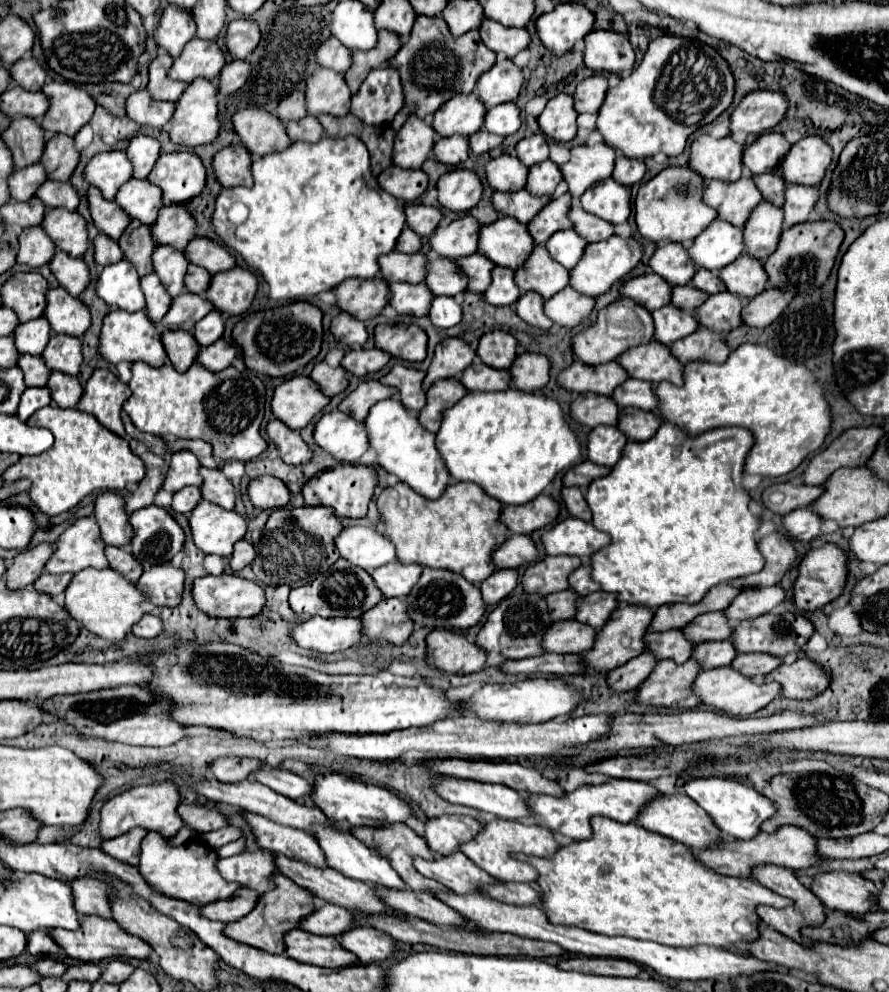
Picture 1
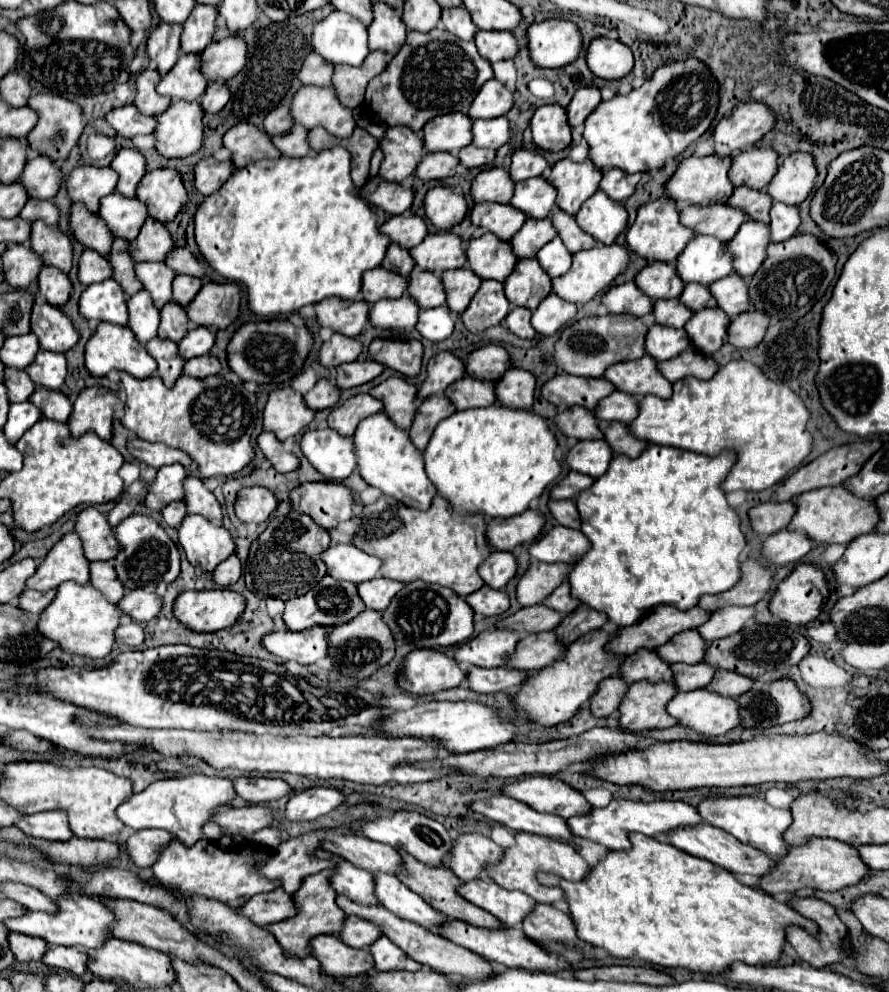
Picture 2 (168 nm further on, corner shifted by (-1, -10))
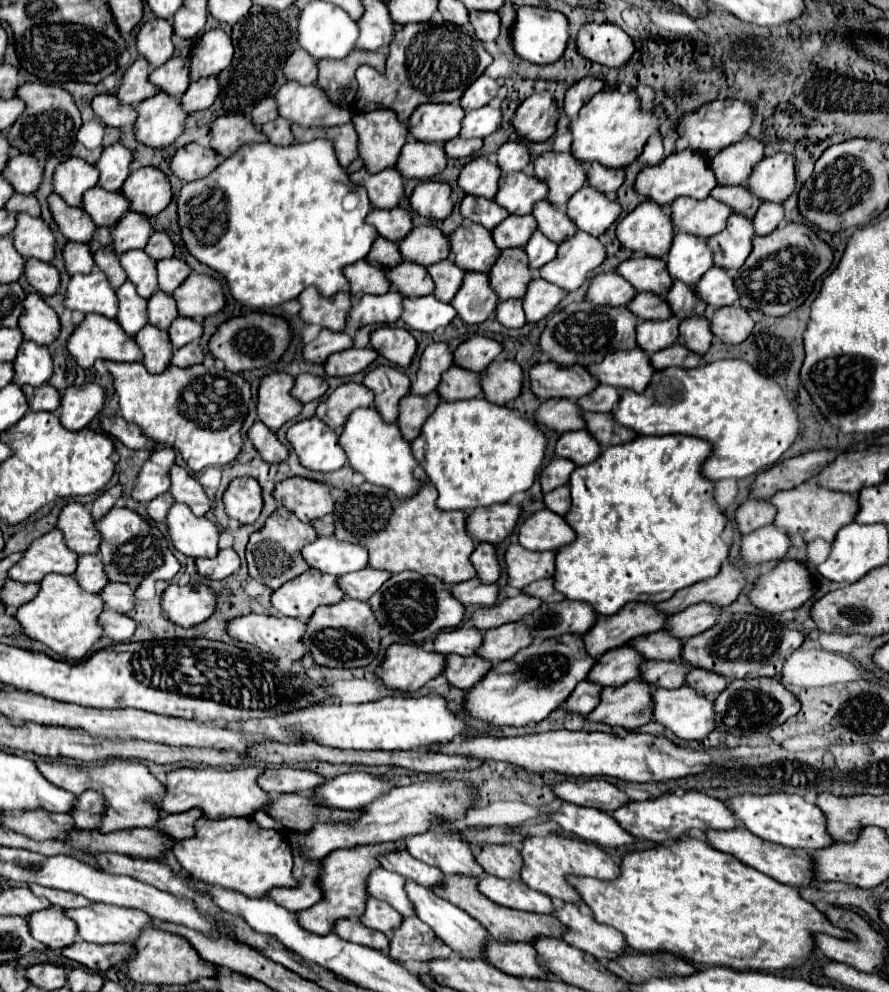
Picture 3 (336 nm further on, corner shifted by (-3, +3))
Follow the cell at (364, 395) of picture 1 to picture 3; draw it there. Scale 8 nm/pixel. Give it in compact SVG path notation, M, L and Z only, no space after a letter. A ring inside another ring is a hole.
M345 383L319 403L317 417L337 433L345 425L345 419L351 415L351 411L355 411L357 407L371 407L371 403L373 393L365 385Z

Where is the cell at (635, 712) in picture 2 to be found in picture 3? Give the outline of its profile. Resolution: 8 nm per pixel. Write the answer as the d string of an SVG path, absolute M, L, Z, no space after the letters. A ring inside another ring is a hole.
M629 681L623 687L605 687L599 705L587 715L589 721L637 731L651 721L651 691L643 681Z

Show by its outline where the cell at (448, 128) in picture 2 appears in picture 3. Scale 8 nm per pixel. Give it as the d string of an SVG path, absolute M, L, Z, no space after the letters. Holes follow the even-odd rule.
M425 103L409 117L409 133L417 141L447 143L461 131L461 119L465 111L457 103Z

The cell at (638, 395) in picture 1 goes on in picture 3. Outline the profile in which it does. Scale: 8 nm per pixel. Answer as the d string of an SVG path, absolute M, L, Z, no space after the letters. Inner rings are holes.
M599 385L595 391L591 391L585 397L577 399L577 405L581 411L593 411L593 413L609 413L617 405L619 389L609 385Z

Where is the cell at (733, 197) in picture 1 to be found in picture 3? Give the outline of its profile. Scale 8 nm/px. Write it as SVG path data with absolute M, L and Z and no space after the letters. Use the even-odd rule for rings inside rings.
M677 197L671 203L671 223L677 231L685 231L707 239L725 227L725 219L731 215L731 207L715 201L713 197L695 201L689 197Z

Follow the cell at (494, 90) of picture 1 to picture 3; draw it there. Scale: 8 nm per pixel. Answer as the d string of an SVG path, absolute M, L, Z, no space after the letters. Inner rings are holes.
M481 75L477 81L473 81L465 93L461 95L461 101L459 105L465 109L465 111L471 111L471 109L479 109L483 105L487 105L495 93L499 91L499 83L495 79L489 79L485 75Z

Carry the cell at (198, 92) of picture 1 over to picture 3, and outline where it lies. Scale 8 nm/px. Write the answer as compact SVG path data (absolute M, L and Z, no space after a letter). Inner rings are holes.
M159 91L157 95L141 101L137 107L137 121L135 121L135 139L147 147L167 147L171 145L185 127L185 111L181 111L181 101L173 99L171 95L165 95L163 91Z

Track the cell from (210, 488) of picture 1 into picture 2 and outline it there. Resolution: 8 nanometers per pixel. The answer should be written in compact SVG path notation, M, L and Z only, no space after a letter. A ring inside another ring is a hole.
M189 476L183 486L185 486L185 502L189 514L201 514L213 522L223 522L221 502L215 498L211 490L205 488L201 478Z

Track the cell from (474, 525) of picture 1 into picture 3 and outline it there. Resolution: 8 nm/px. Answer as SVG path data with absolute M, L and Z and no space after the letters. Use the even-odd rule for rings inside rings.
M361 483L359 487L349 487L335 497L335 533L333 537L347 543L363 545L369 551L369 567L383 569L389 573L417 571L421 575L435 575L445 585L457 585L475 577L475 569L469 561L469 555L475 549L475 541L465 531L465 515L459 511L437 511L435 507L437 491L431 483L425 483L417 495L407 501L399 501L393 491L383 487L373 487L371 483Z

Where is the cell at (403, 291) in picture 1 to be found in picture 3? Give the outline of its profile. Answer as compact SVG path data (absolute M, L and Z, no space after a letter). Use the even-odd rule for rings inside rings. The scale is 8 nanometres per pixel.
M387 291L385 295L365 295L353 303L347 325L359 329L371 323L393 323L401 317L403 295L399 291Z

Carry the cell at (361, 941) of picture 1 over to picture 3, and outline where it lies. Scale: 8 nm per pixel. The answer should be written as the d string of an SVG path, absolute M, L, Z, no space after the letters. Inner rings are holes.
M407 917L407 919L401 923L401 927L397 927L397 931L393 931L387 955L389 955L393 961L405 963L405 961L409 961L409 959L413 959L413 961L447 959L447 957L453 955L453 951L451 951L445 943L441 943L441 939L437 939L437 935L433 933L433 929L429 929L419 917Z

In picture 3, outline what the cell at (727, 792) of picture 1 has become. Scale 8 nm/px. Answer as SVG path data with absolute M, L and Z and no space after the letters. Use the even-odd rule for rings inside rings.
M781 793L741 795L741 797L733 797L729 807L745 823L745 827L763 841L771 841L783 847L799 847L805 851L819 851L835 843L833 837L827 833L823 811L817 805L807 803L799 795L781 795Z

